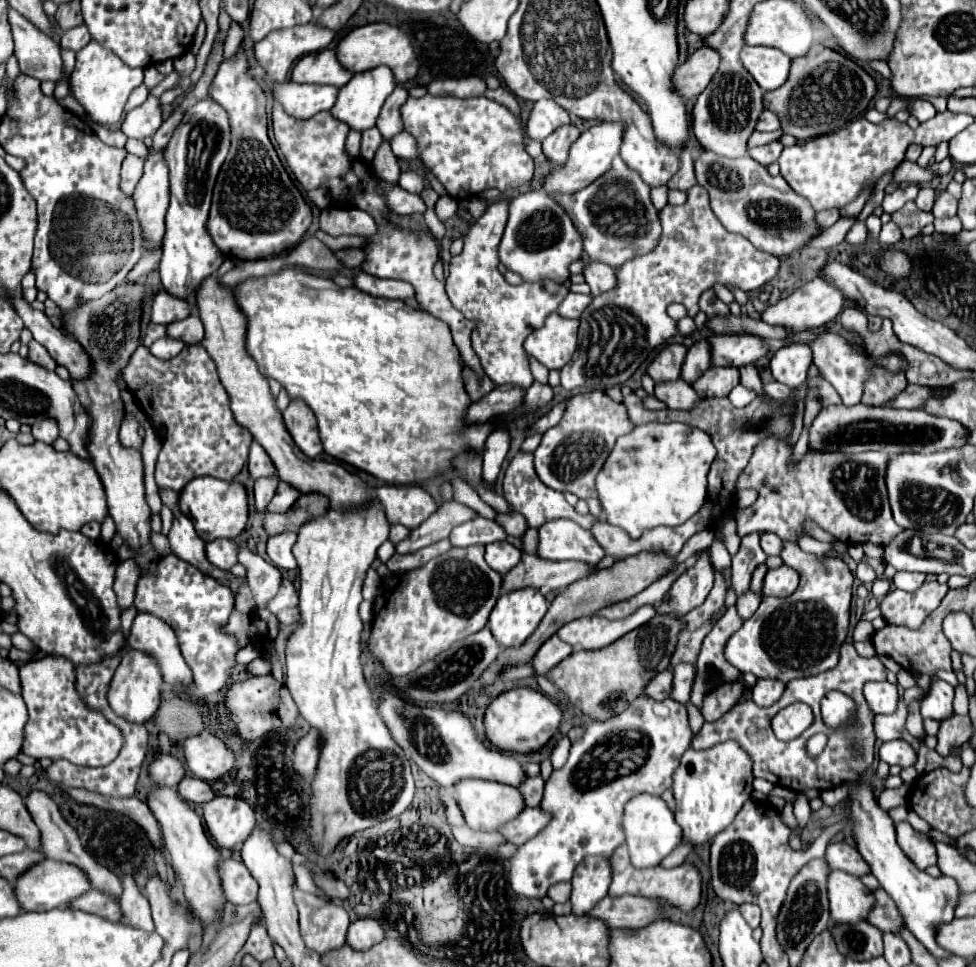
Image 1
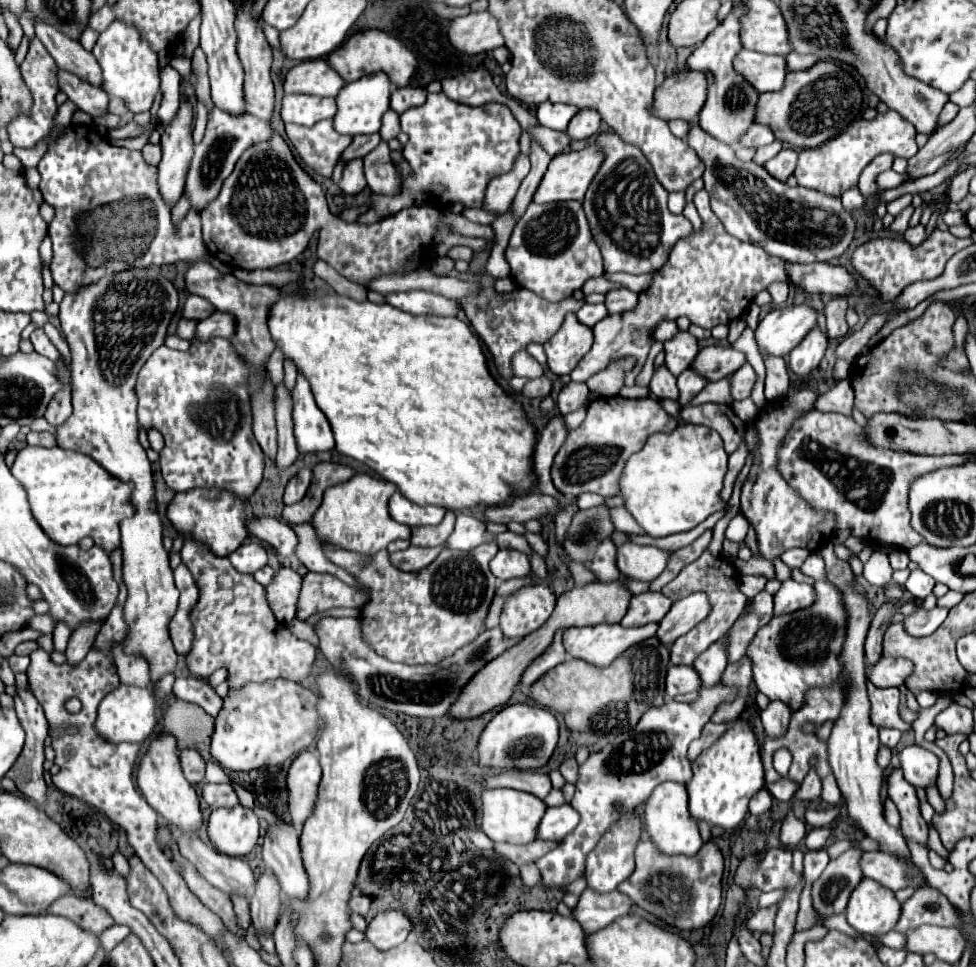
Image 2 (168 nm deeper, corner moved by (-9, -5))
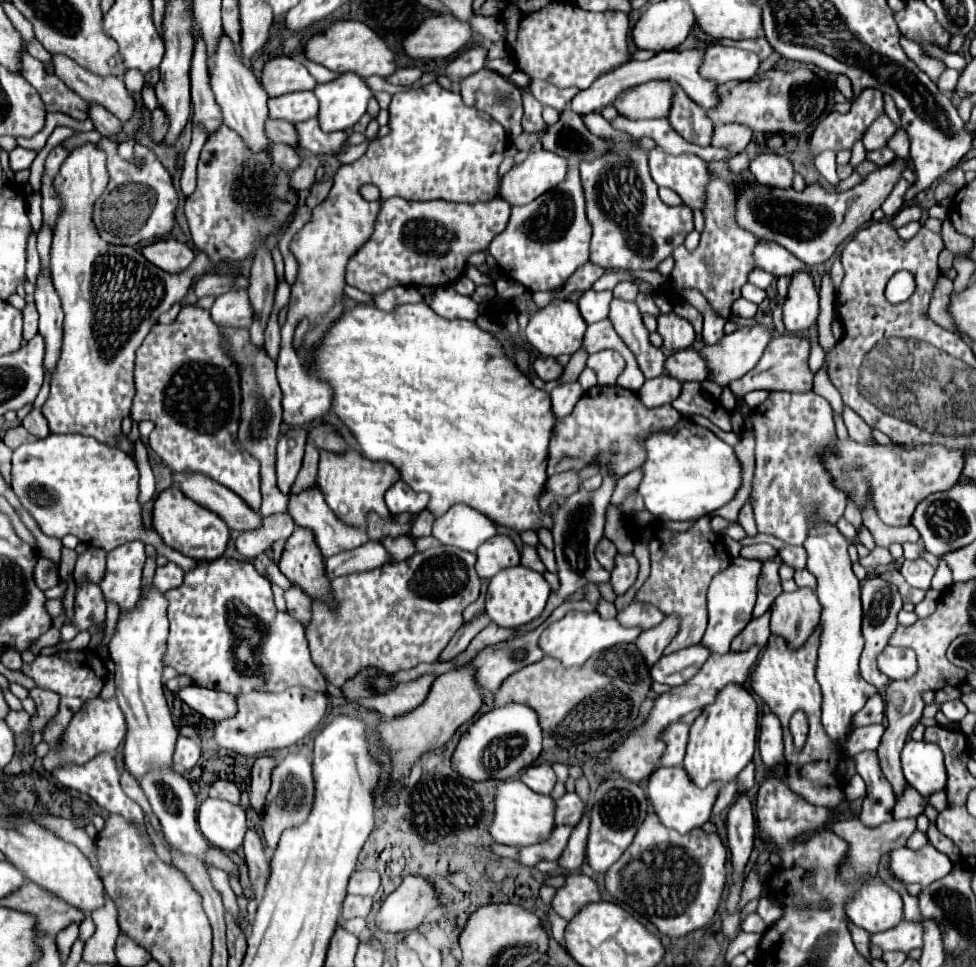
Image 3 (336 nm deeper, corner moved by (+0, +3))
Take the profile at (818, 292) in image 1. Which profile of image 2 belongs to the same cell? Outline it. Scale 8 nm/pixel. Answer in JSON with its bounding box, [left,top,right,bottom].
[755,304,817,356]

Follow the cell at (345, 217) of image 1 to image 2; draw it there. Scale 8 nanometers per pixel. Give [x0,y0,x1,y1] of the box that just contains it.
[447,246,473,262]

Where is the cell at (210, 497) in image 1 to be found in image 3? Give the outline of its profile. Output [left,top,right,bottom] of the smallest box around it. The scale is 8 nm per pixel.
[152,484,230,562]

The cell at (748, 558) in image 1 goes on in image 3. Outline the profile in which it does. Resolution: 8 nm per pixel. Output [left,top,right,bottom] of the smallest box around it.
[752,392,846,544]

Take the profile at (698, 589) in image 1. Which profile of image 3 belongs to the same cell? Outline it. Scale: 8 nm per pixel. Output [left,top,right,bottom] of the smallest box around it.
[636,616,678,668]

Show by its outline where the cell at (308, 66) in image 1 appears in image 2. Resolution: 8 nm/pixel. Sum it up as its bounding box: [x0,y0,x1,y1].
[285,58,345,96]

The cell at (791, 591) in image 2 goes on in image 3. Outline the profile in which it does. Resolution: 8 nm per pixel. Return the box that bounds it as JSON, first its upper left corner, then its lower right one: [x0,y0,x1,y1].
[772,588,820,650]

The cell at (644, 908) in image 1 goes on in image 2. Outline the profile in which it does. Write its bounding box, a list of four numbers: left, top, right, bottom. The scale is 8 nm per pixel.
[573,888,633,934]

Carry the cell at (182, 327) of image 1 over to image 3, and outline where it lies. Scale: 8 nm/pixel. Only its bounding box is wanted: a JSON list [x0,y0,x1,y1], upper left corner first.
[210,290,254,328]

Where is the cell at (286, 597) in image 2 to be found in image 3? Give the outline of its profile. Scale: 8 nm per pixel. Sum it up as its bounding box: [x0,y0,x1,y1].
[284,586,312,628]

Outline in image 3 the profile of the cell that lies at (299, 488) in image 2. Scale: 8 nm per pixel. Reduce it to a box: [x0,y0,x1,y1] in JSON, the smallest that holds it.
[276,428,308,494]

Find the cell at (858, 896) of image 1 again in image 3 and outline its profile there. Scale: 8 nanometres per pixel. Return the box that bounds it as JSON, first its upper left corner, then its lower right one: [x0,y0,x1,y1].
[846,880,902,934]

